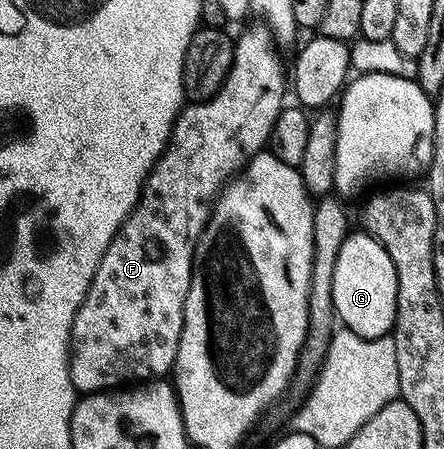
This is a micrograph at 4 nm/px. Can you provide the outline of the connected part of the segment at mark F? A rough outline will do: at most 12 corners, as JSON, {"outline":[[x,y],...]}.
{"outline":[[265,25],[169,145],[70,329],[83,395],[173,371],[198,239],[267,149]]}

